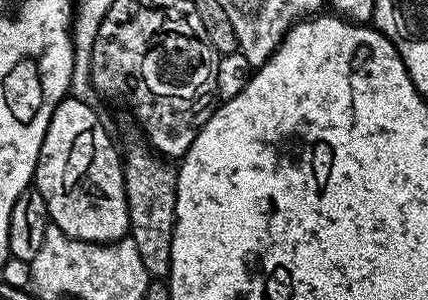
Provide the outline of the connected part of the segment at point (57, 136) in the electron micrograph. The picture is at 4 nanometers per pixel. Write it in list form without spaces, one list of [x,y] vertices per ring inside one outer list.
[[[72,96],[64,98],[55,108],[39,152],[35,189],[41,193],[43,200],[47,200],[50,223],[58,226],[69,238],[108,244],[120,242],[129,232],[125,168],[122,155],[113,147],[100,116],[92,110],[93,108],[90,103],[81,102]]]

